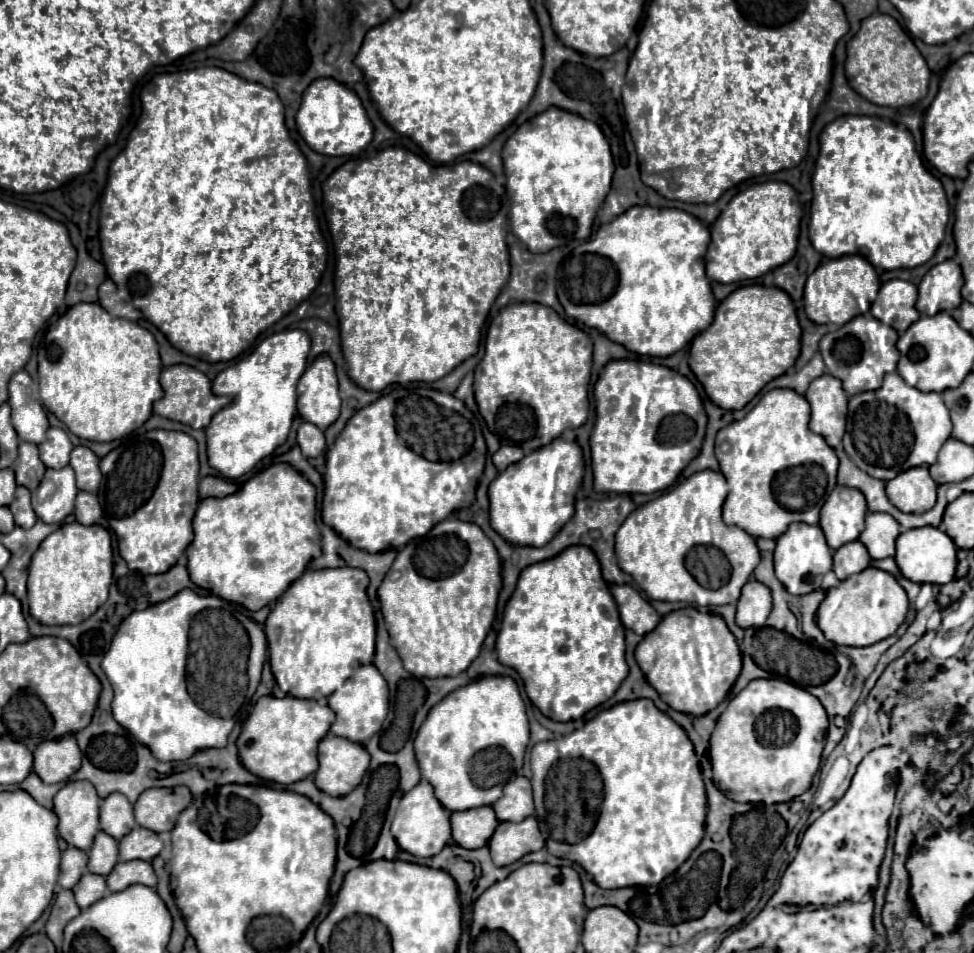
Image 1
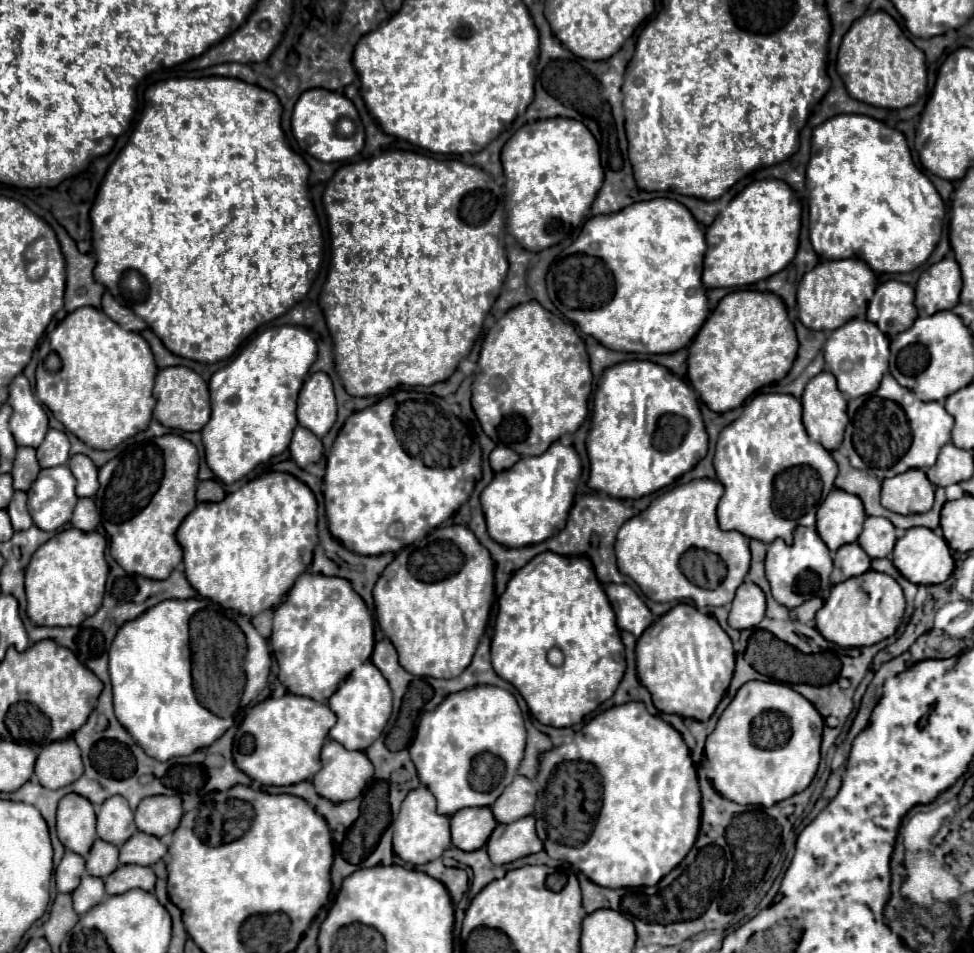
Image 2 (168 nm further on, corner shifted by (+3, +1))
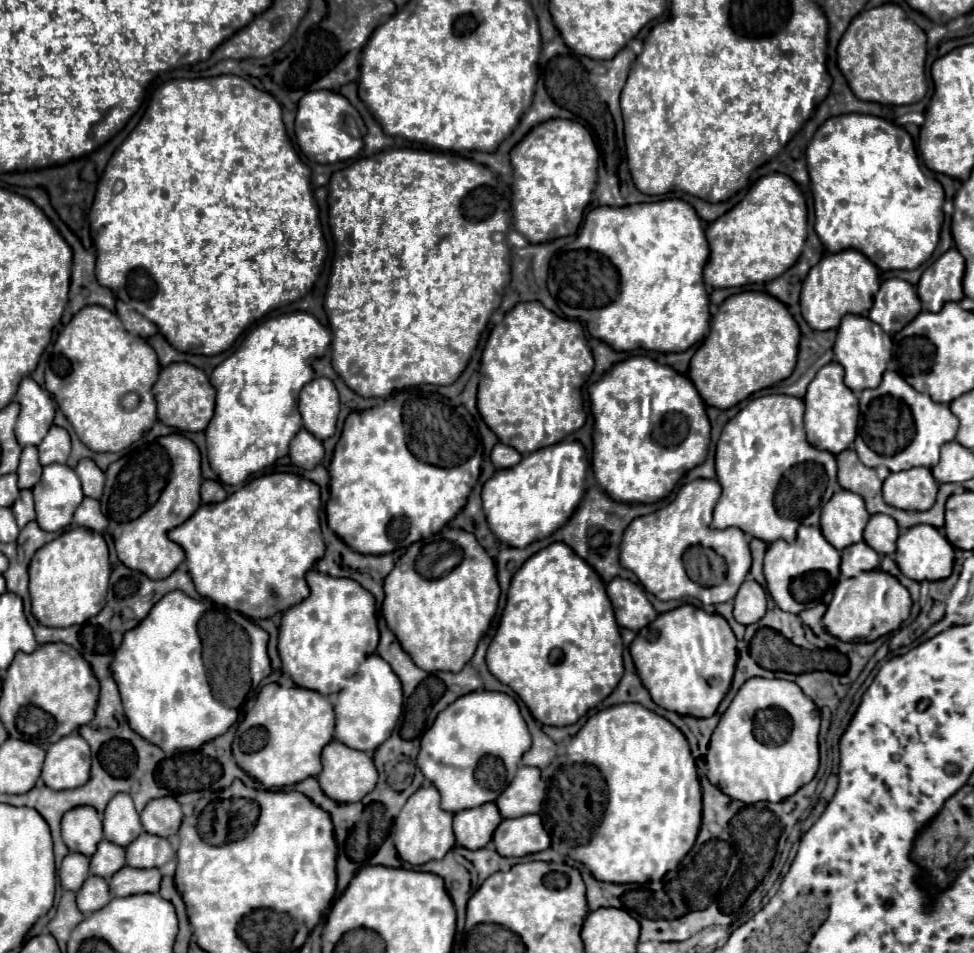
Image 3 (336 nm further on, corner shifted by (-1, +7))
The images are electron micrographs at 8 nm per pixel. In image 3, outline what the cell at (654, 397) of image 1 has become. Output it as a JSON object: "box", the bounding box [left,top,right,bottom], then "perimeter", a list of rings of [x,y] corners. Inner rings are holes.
{"box":[589,356,711,502],"perimeter":[[[631,356],[623,362],[617,362],[599,382],[595,382],[589,388],[589,398],[591,398],[591,412],[593,412],[593,418],[595,418],[591,467],[599,486],[613,500],[619,500],[619,502],[657,502],[657,500],[663,500],[675,488],[675,484],[679,482],[681,476],[685,476],[689,470],[693,470],[695,466],[705,462],[707,450],[709,450],[709,440],[711,440],[711,424],[709,424],[707,412],[705,412],[705,404],[703,404],[697,388],[691,384],[691,380],[685,378],[683,374],[675,372],[671,366],[657,364],[653,358],[647,358],[647,356]],[[607,384],[615,384],[615,388],[611,388],[611,392],[607,392]],[[627,384],[631,384],[631,388],[627,388]]]}

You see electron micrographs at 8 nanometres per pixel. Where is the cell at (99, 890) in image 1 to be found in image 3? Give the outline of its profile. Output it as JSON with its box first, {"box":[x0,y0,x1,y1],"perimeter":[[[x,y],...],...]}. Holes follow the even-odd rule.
{"box":[77,876,111,914],"perimeter":[[[89,876],[83,884],[83,888],[77,892],[77,906],[83,914],[97,912],[99,908],[107,906],[111,900],[107,880],[101,876]]]}

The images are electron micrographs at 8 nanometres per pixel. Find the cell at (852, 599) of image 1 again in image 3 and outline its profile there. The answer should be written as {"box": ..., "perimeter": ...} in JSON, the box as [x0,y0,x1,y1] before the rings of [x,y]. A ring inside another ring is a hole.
{"box":[823,570,911,642],"perimeter":[[[871,570],[861,572],[853,578],[843,578],[833,592],[833,600],[827,606],[827,612],[823,616],[823,624],[827,632],[843,642],[871,642],[877,640],[901,626],[909,618],[911,610],[911,598],[905,586],[901,582],[883,572],[883,570]]]}

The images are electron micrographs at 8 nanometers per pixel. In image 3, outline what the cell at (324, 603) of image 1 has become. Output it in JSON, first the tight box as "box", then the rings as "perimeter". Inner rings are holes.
{"box":[279,570,379,696],"perimeter":[[[317,570],[307,572],[307,584],[309,584],[309,590],[311,590],[309,598],[303,600],[303,602],[299,602],[299,604],[295,604],[295,606],[291,606],[291,608],[287,608],[287,612],[283,612],[283,616],[281,616],[281,626],[279,626],[279,656],[281,656],[281,660],[283,660],[283,672],[289,674],[291,680],[293,680],[297,686],[309,688],[309,690],[317,690],[319,694],[329,696],[329,694],[339,692],[339,690],[345,686],[345,680],[355,674],[357,666],[365,660],[365,656],[373,654],[375,648],[377,648],[379,628],[377,628],[377,618],[375,618],[375,598],[373,598],[361,584],[357,584],[357,582],[351,580],[351,578],[333,578],[333,576],[321,574],[321,572],[317,572]]]}

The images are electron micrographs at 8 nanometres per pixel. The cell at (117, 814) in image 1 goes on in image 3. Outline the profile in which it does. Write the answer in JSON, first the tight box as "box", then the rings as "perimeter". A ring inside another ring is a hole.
{"box":[103,794,143,846],"perimeter":[[[115,794],[103,812],[103,834],[107,840],[127,846],[143,832],[139,812],[129,794]]]}

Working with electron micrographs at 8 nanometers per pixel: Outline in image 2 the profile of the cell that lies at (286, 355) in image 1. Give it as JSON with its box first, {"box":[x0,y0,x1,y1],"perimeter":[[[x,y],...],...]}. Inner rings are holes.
{"box":[201,326,317,484],"perimeter":[[[279,326],[259,332],[225,368],[211,376],[211,420],[201,436],[207,466],[223,484],[241,480],[289,446],[297,426],[297,394],[315,360],[317,344],[305,328]]]}

